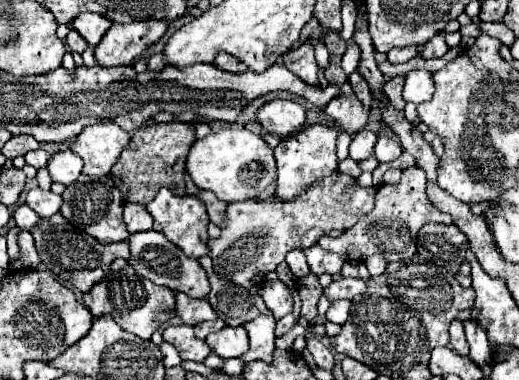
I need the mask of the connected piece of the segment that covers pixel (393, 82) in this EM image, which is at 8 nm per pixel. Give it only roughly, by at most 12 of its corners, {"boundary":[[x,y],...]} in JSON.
{"boundary":[[394,76],[384,84],[384,94],[394,108],[404,108],[404,76]]}

